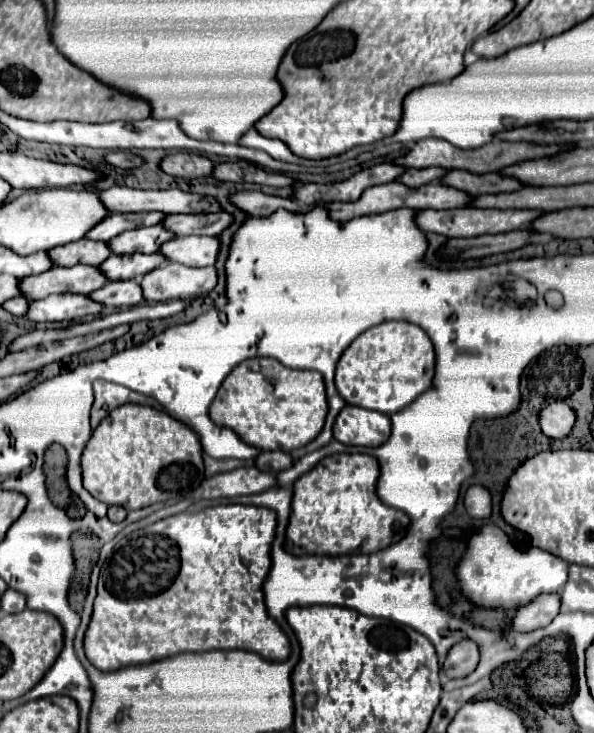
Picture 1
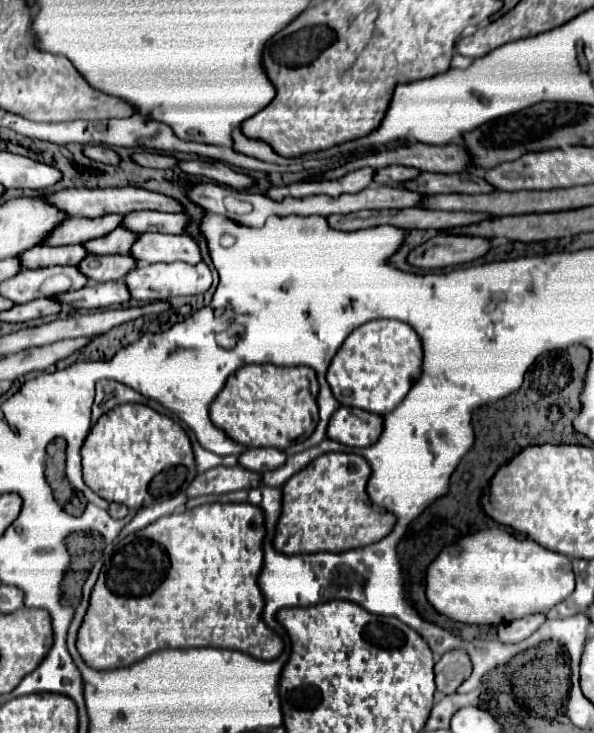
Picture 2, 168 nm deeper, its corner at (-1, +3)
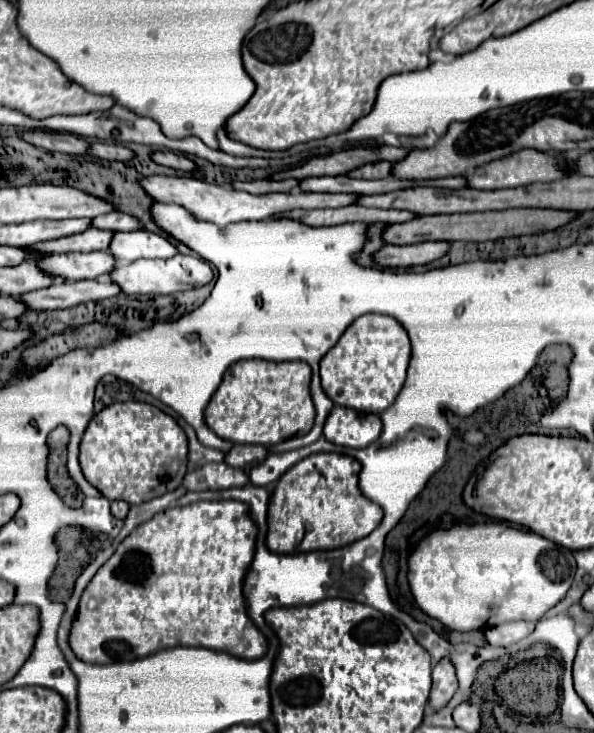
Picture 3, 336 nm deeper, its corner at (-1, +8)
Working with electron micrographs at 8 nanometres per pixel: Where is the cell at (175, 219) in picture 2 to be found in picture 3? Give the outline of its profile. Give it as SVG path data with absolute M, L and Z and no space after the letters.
M108 213L108 215L98 215L94 221L92 221L92 227L98 227L98 229L110 229L110 231L136 231L136 229L144 229L144 225L128 215L128 213Z

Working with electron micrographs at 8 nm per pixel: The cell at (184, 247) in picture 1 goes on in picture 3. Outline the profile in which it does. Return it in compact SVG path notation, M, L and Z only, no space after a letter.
M152 231L116 233L112 239L112 245L110 245L110 251L118 261L170 259L170 257L178 255L176 245L172 245L160 233L152 233Z

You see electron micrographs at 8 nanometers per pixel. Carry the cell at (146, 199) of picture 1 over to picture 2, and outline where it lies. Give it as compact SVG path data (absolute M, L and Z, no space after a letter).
M126 186L126 188L68 188L68 190L58 190L58 192L46 194L44 200L70 218L72 216L98 218L104 214L122 214L124 216L134 210L158 210L158 212L180 212L182 210L182 206L170 196L148 192L144 188L134 188L134 186Z

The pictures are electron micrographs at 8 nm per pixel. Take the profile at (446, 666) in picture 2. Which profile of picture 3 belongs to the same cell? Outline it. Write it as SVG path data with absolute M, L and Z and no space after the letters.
M446 657L436 663L432 671L432 691L430 691L430 705L434 709L444 707L452 695L458 689L458 679L456 679L456 669L452 661Z

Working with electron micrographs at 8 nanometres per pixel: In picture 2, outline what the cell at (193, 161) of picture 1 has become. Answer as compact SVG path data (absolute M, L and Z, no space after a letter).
M134 152L132 160L146 168L174 168L176 166L176 158L156 154L156 152Z

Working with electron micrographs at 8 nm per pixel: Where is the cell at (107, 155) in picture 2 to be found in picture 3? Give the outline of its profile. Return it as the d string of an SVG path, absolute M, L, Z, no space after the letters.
M32 131L24 135L26 141L30 141L36 147L44 147L48 151L60 151L70 155L86 155L90 149L90 143L82 137L70 135L70 133L54 133L54 131Z

